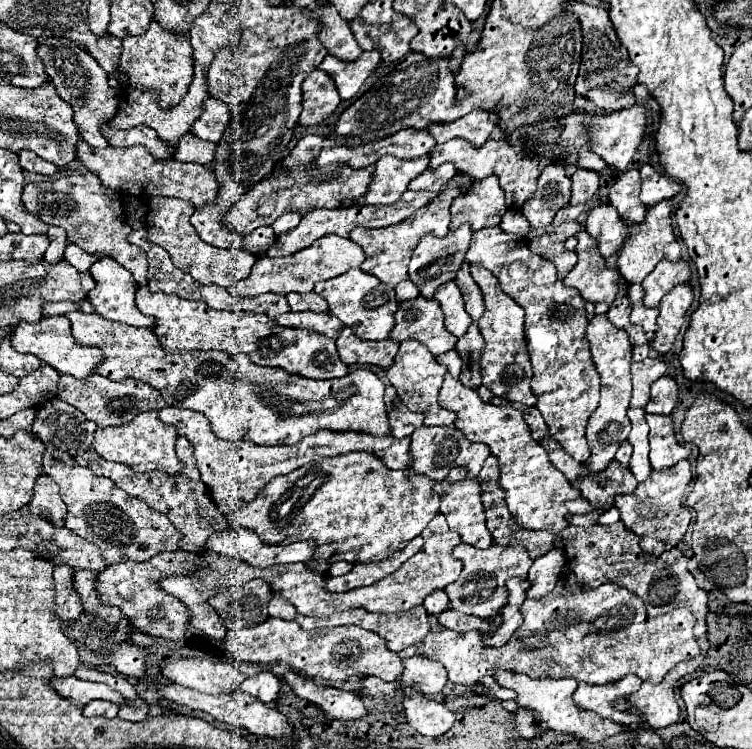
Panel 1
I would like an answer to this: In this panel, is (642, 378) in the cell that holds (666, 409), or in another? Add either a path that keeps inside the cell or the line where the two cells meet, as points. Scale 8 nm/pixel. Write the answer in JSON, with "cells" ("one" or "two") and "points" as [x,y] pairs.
{"cells":"two","points":[[644,408],[651,397],[652,383],[665,375]]}

